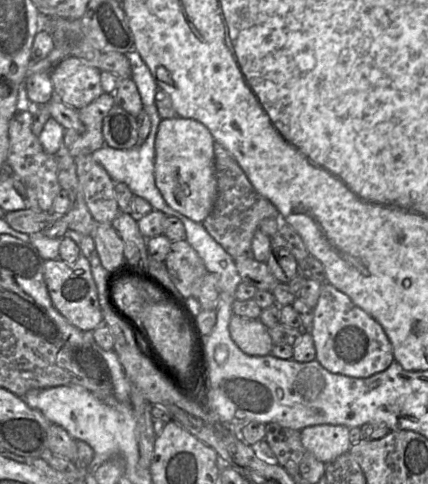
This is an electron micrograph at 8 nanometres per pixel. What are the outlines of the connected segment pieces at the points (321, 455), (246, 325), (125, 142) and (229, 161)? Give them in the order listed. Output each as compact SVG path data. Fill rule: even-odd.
M314 425L300 431L306 453L327 464L349 451L349 429L343 425Z
M233 314L229 322L231 339L238 348L249 356L271 354L274 343L268 328L257 318L248 318Z
M114 105L103 120L105 144L117 149L131 149L138 143L137 117Z
M214 143L217 194L213 208L202 222L208 233L233 258L253 258L252 238L260 222L269 217L280 217L277 208L252 185L235 157L220 143Z

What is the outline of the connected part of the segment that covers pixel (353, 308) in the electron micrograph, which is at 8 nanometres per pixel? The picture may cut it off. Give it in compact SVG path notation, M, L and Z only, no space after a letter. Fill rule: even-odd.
M321 283L310 333L316 351L315 359L332 373L368 378L386 370L394 361L392 344L383 327L330 283Z

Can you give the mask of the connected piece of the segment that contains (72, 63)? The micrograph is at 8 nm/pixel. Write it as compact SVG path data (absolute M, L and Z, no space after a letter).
M67 56L50 72L54 93L61 101L81 109L104 93L100 70L83 60Z

